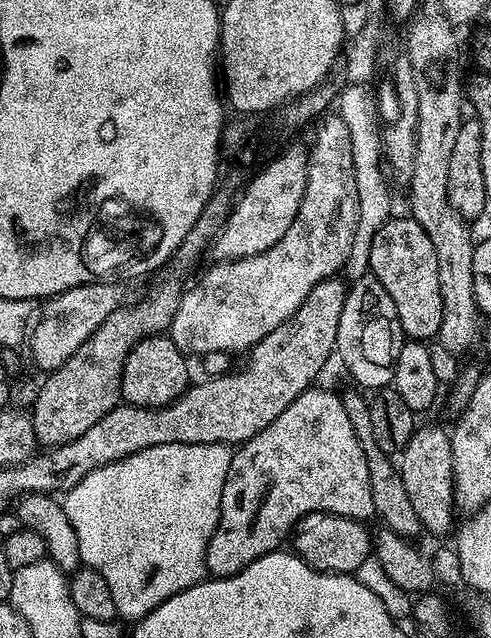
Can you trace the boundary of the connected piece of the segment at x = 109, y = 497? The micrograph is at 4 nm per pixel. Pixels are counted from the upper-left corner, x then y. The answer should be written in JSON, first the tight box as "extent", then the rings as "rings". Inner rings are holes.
{"extent":[63,444,234,621],"rings":[[[160,444],[91,470],[64,493],[63,507],[78,539],[80,563],[103,574],[123,621],[141,620],[155,606],[206,579],[205,555],[221,517],[223,482],[234,449],[228,444]]]}

